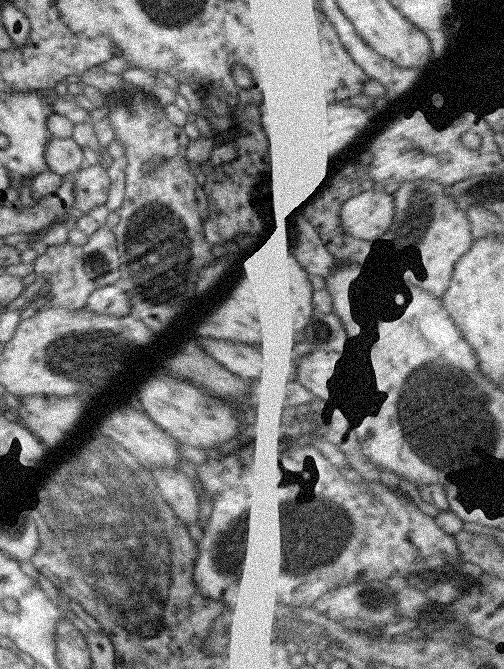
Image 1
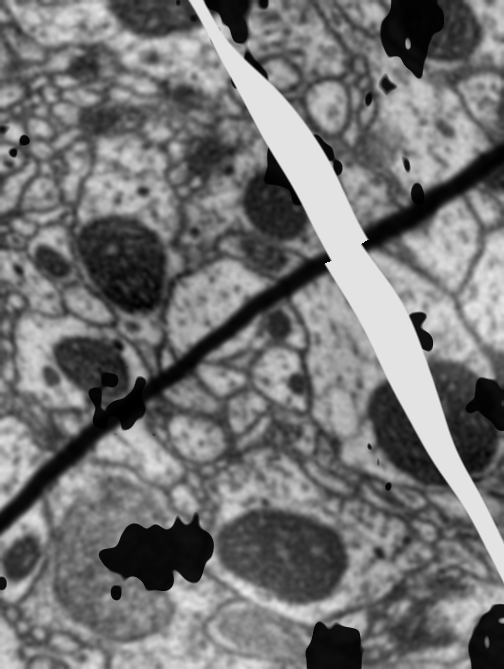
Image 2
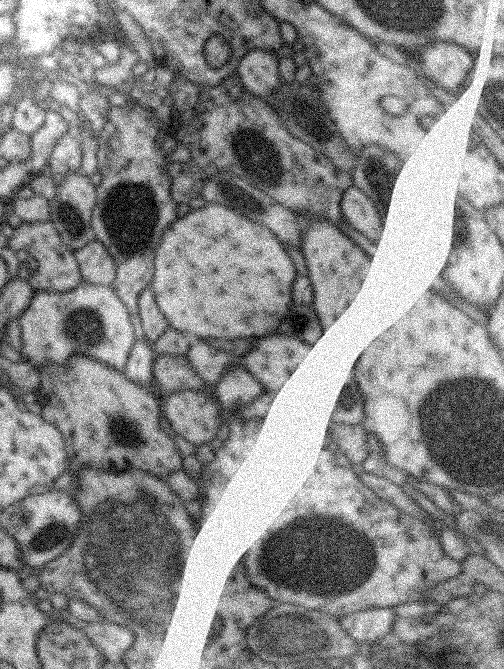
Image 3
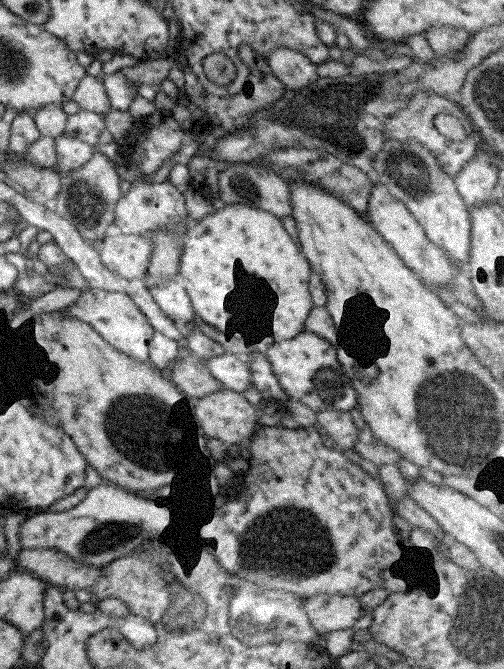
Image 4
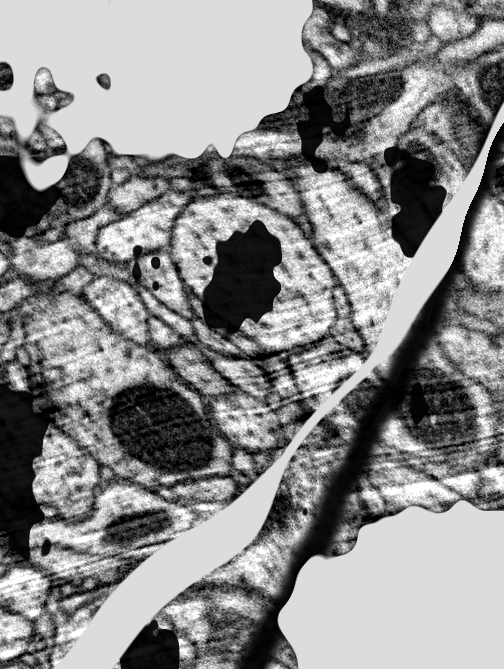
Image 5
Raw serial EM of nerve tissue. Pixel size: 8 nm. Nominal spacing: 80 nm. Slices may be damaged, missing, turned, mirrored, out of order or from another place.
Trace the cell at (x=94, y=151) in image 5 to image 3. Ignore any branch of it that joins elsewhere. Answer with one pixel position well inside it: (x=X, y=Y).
(x=70, y=212)

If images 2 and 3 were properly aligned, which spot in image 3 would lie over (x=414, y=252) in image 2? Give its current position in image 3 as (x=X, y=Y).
(x=444, y=294)

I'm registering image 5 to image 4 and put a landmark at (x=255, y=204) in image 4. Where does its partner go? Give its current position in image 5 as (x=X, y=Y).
(x=262, y=205)

